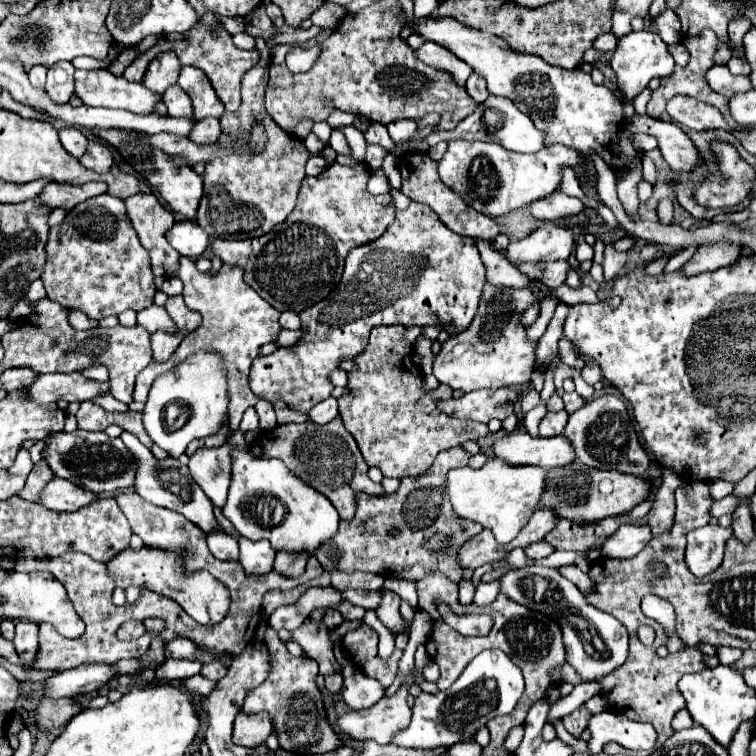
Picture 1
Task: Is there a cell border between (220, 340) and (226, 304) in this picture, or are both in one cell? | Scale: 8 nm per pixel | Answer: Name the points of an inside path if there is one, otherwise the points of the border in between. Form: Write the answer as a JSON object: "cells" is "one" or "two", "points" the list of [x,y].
{"cells":"one","points":[[225,323]]}

